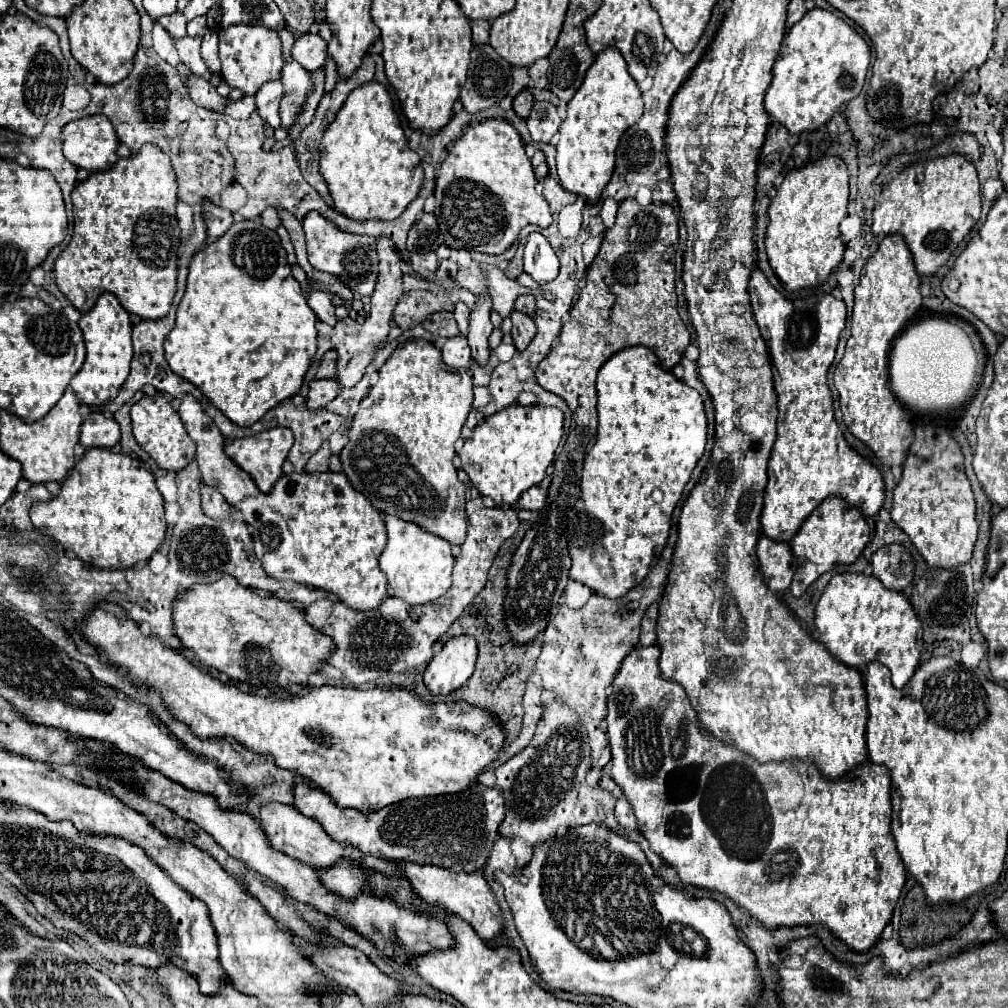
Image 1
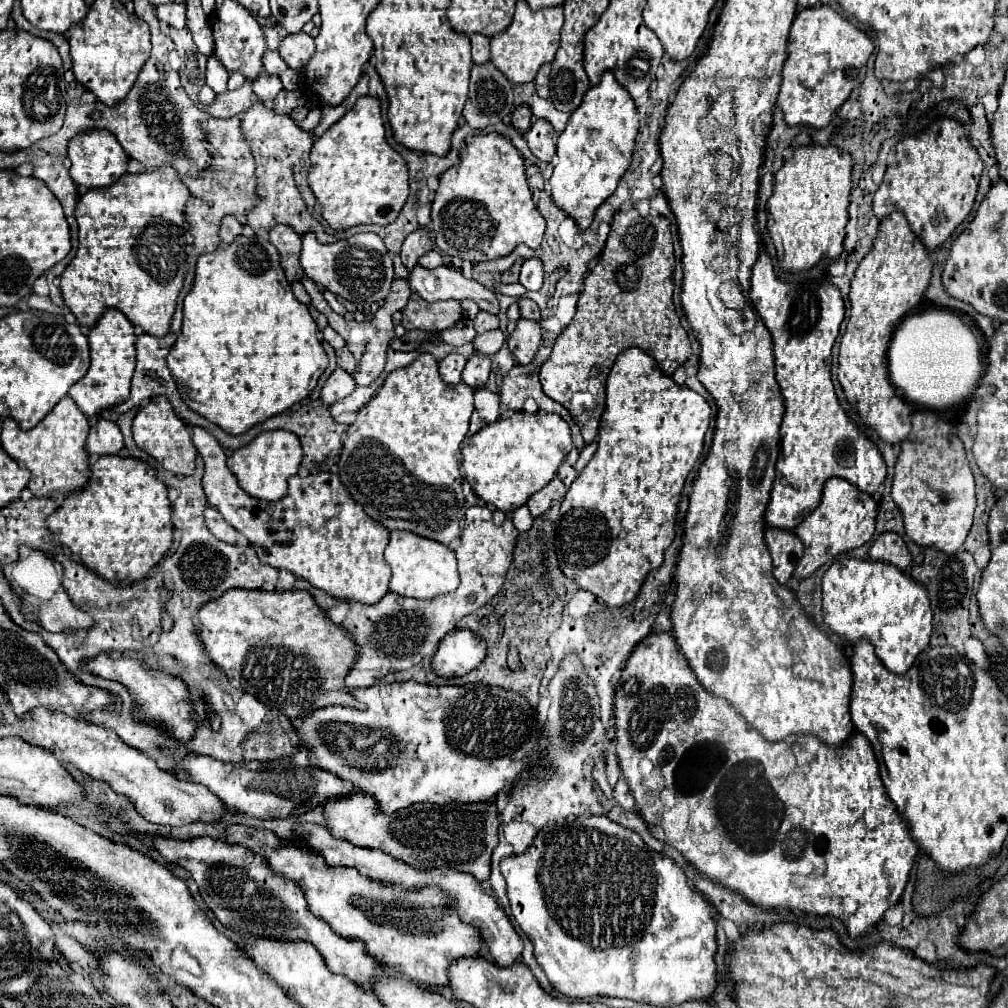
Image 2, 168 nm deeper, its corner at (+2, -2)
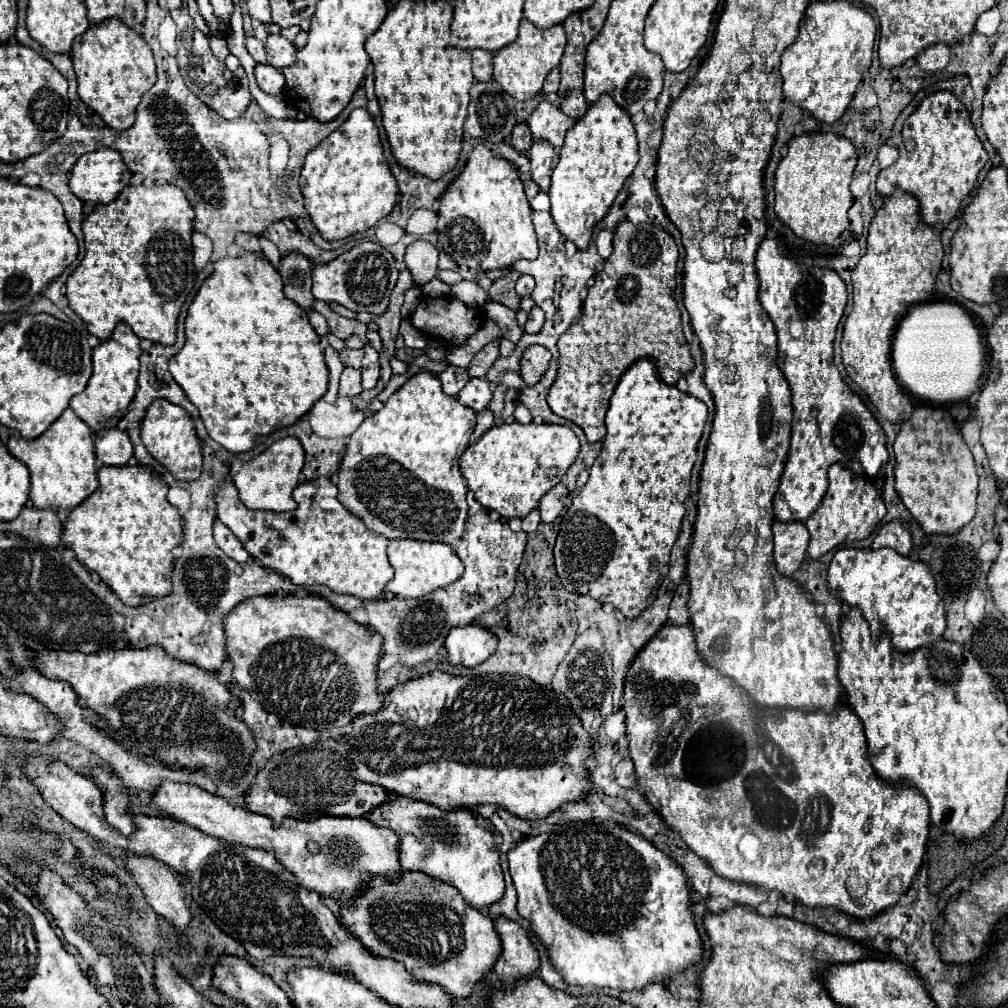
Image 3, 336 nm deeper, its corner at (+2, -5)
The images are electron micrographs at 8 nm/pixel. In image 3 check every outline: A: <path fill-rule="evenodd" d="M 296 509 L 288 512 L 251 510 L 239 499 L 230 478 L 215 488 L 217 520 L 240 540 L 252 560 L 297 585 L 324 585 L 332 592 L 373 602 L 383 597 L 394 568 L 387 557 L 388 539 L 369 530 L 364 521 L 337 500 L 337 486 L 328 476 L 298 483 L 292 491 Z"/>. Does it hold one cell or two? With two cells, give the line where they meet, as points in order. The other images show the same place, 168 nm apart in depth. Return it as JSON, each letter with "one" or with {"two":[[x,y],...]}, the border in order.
{"A":"one"}

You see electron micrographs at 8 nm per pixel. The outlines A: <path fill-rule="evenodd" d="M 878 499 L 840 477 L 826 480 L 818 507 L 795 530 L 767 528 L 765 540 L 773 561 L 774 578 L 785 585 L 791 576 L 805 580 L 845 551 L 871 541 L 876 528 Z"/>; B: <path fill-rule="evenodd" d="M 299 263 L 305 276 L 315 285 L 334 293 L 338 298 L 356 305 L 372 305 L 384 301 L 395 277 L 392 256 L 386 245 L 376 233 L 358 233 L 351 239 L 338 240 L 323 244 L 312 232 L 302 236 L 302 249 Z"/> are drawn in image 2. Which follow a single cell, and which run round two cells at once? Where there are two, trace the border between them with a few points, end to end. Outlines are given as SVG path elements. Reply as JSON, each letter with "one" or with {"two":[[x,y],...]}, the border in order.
{"A":{"two":[[795,530],[794,534],[803,544],[803,551],[793,570],[793,575]]},"B":"one"}

